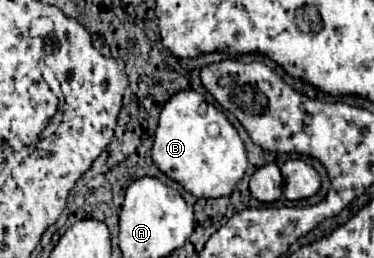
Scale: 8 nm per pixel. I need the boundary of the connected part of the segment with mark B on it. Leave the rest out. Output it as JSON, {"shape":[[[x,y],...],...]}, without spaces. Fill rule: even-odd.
{"shape":[[[196,90],[176,92],[162,108],[152,146],[154,164],[198,198],[230,194],[244,176],[248,160],[244,144],[228,118]]]}

